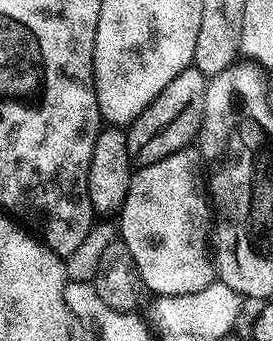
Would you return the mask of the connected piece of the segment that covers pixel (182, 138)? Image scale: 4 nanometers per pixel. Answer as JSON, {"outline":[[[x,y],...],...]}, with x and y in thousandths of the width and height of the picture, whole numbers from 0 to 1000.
{"outline":[[[707,196],[659,208],[520,334],[462,378],[469,455],[491,490],[553,484],[645,443],[685,434],[722,405],[733,361],[747,349],[747,279],[758,229],[729,202]]]}

